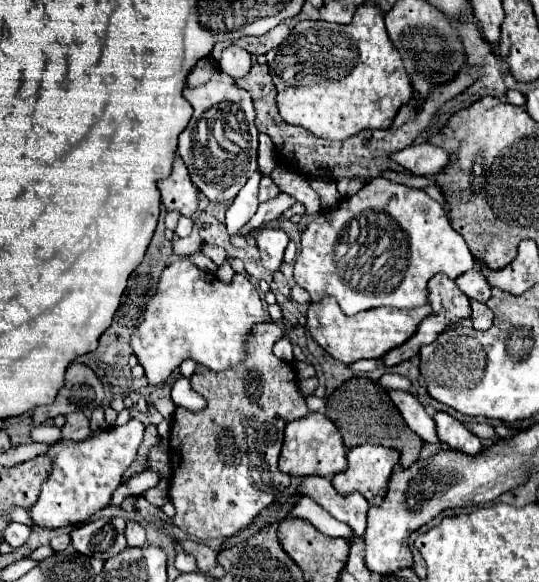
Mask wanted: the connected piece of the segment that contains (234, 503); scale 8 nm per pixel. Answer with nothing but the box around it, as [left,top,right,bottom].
[170,321,308,539]

